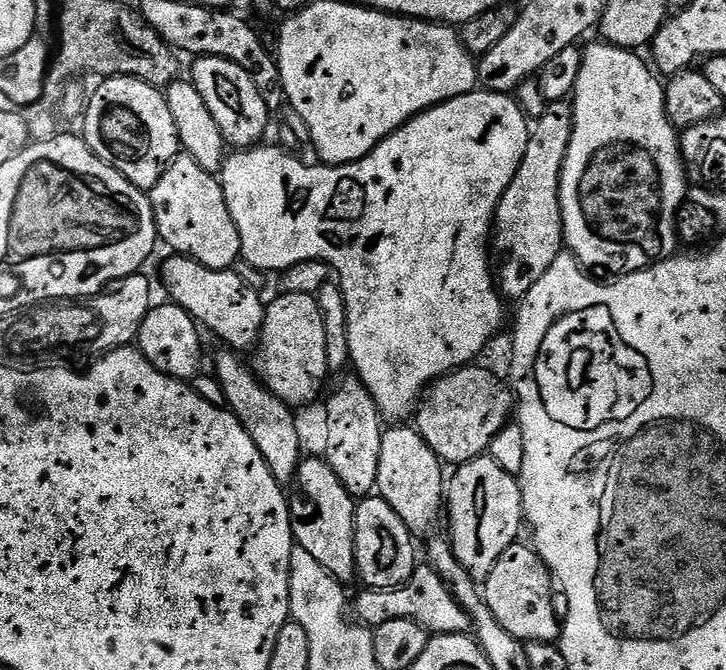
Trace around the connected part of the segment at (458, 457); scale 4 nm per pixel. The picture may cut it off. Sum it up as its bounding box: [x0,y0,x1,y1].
[414,367,514,466]

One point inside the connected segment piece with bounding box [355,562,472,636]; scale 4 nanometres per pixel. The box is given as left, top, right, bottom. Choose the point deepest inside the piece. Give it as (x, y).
(424, 598)

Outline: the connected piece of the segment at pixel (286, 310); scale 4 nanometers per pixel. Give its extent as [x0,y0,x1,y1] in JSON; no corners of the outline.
[254,293,330,404]

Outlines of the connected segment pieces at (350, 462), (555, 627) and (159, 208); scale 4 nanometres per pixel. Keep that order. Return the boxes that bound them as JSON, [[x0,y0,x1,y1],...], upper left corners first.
[[322,374,385,498],[483,543,562,641],[150,156,241,270]]

